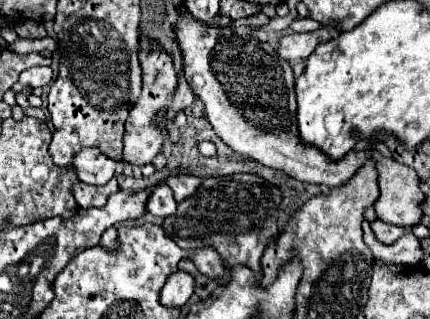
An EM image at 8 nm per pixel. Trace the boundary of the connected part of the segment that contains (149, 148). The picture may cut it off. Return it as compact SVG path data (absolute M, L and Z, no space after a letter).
M140 35L140 65L142 65L142 97L136 101L130 117L126 121L124 133L124 161L128 163L152 163L152 159L162 151L164 131L156 125L158 113L170 103L176 87L178 87L178 69L174 67L172 55L148 35Z

